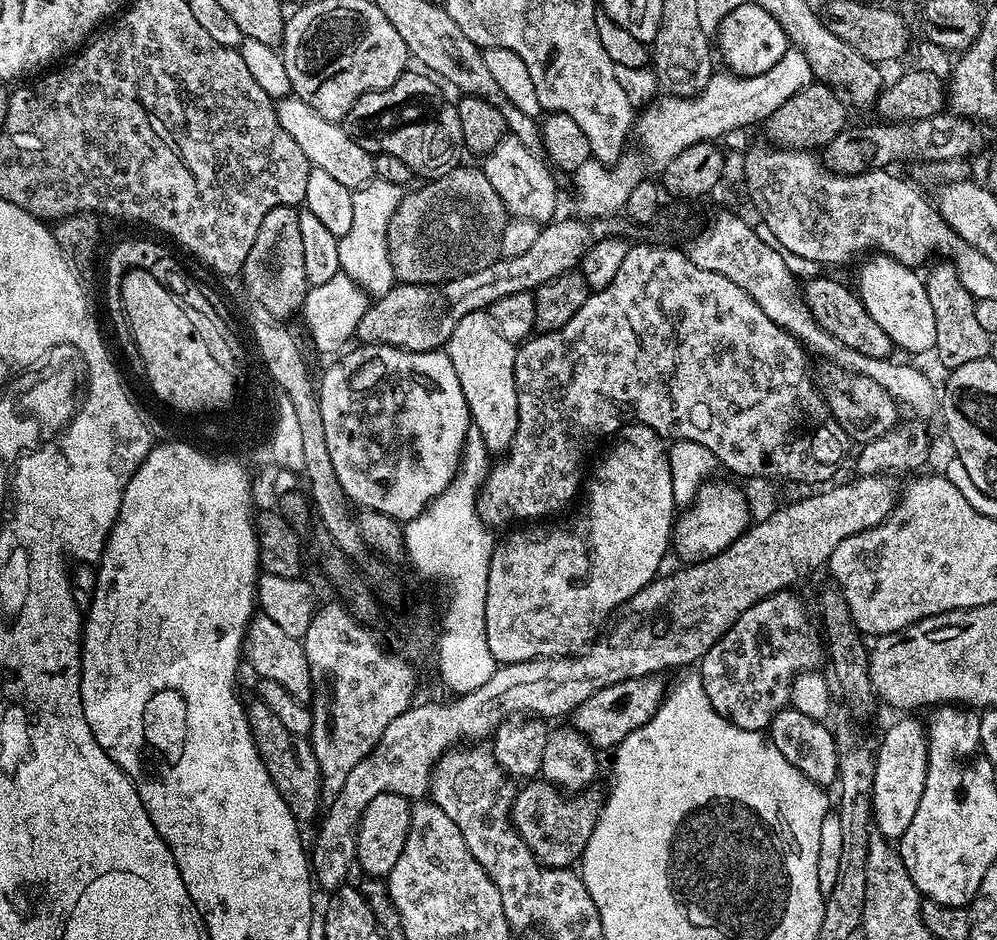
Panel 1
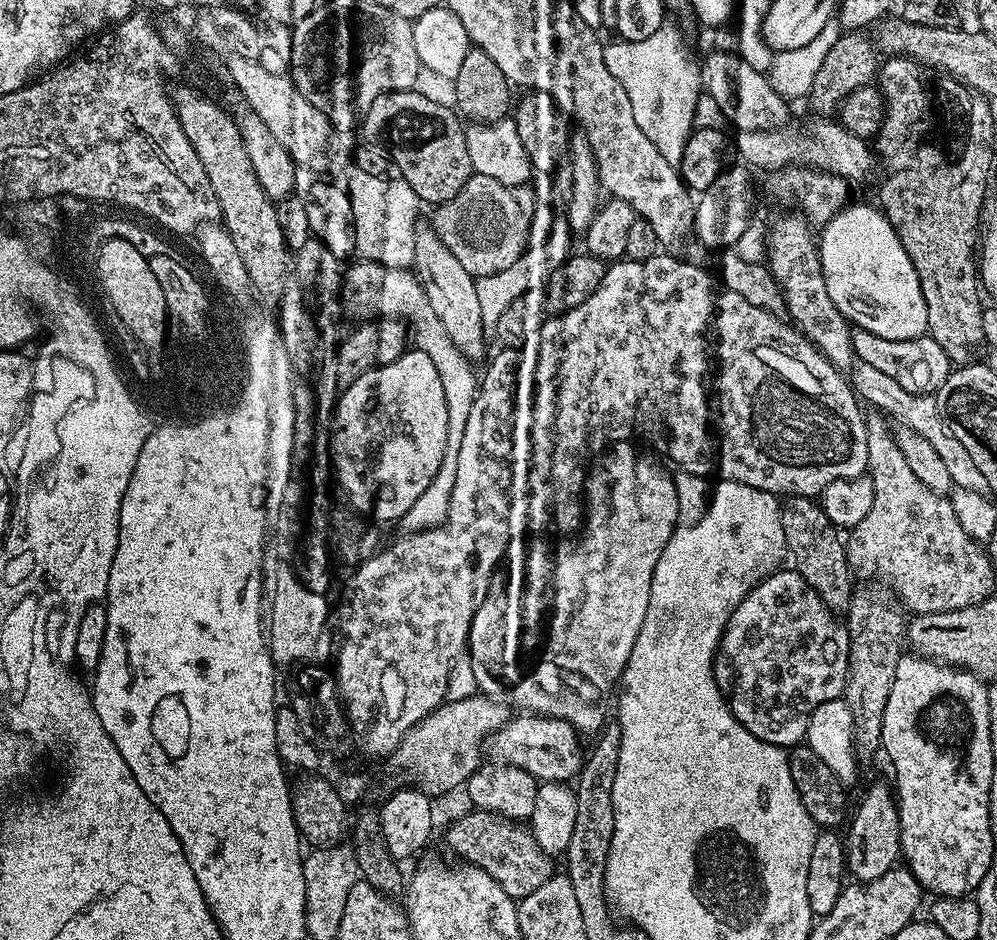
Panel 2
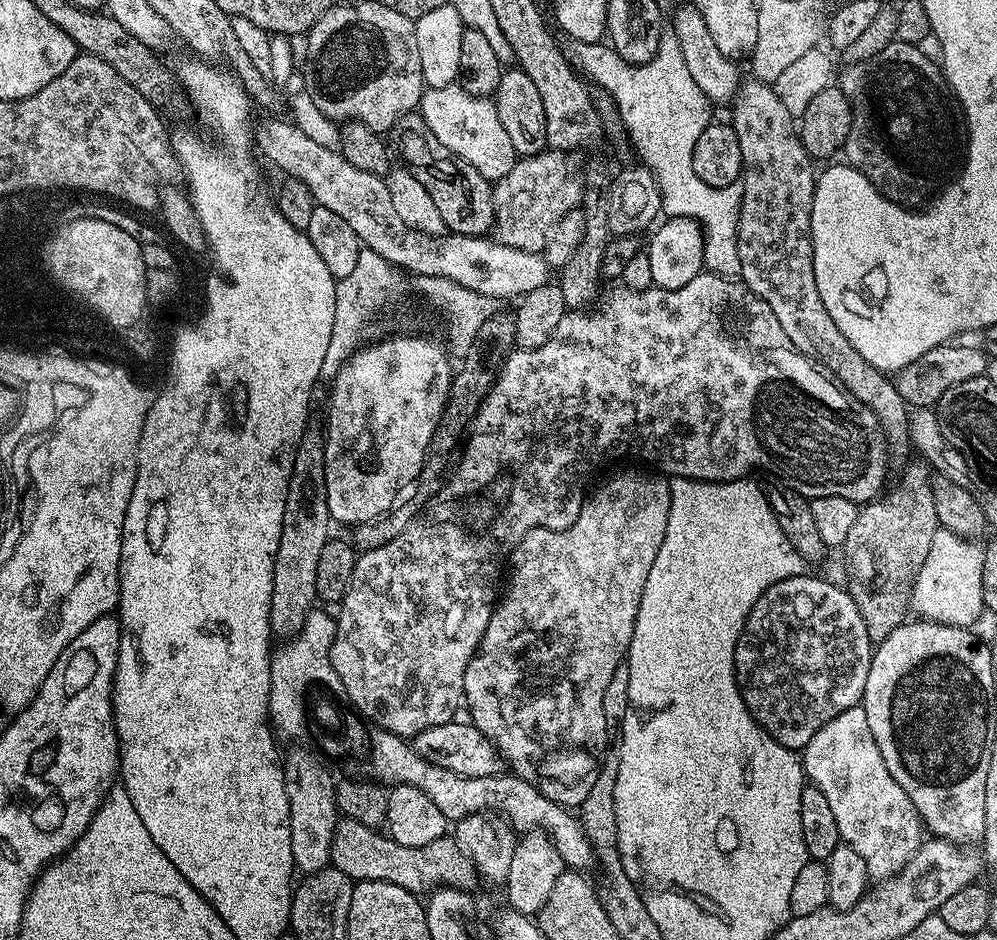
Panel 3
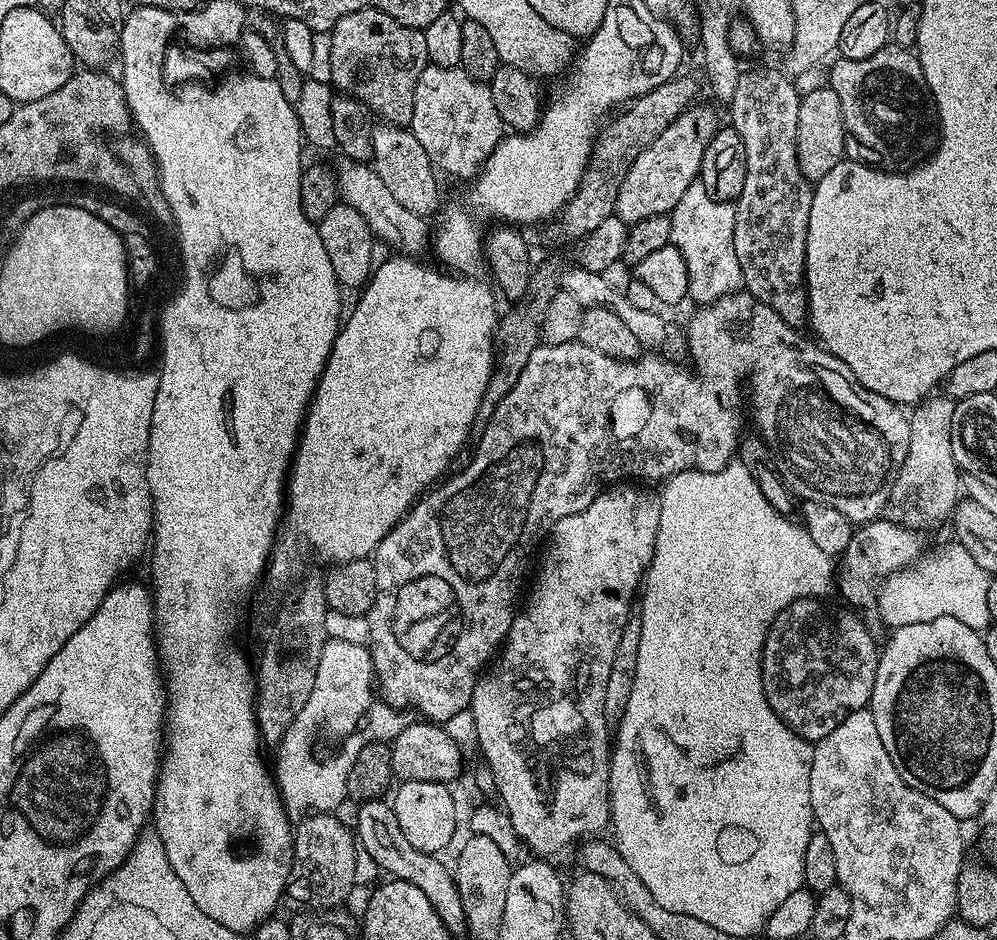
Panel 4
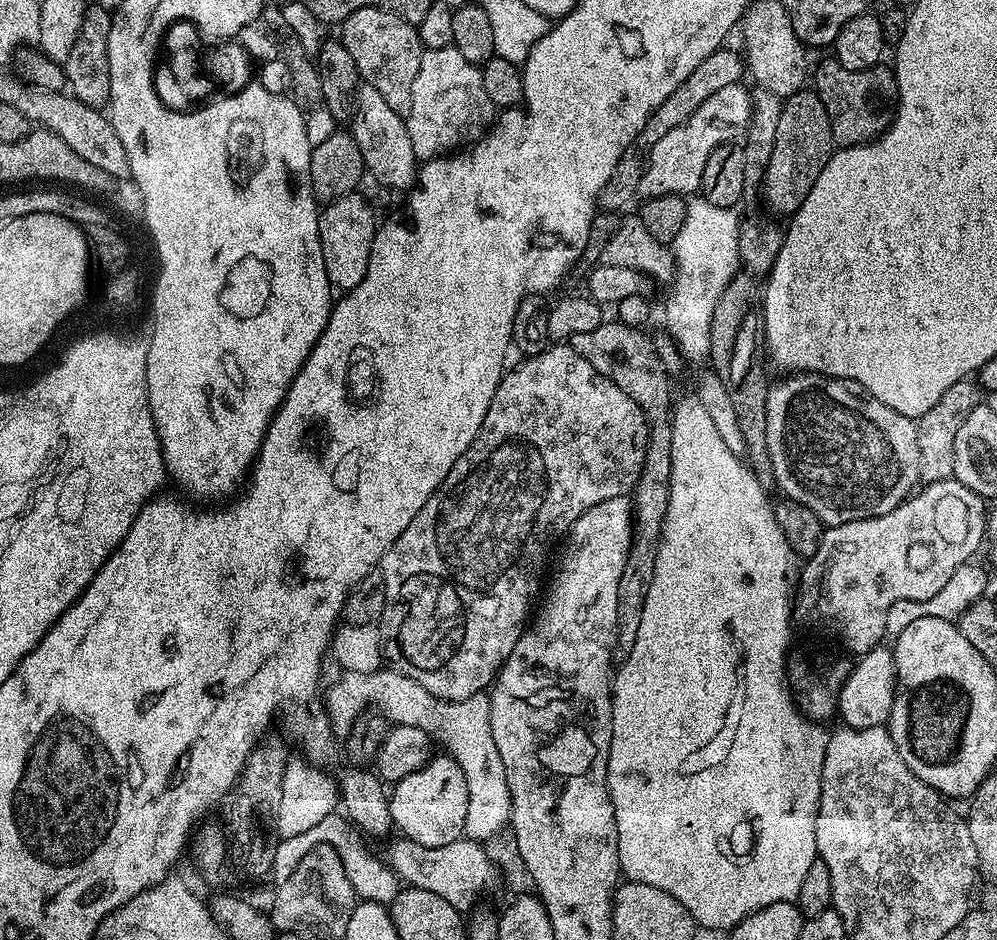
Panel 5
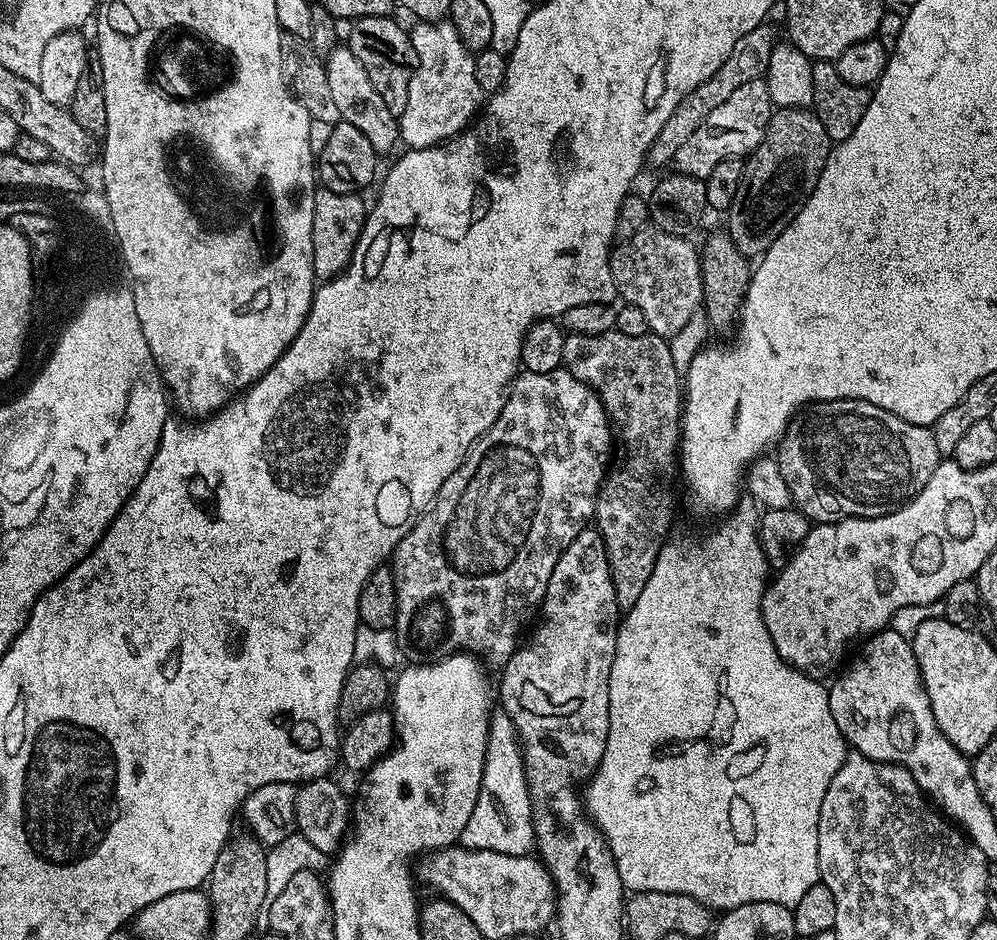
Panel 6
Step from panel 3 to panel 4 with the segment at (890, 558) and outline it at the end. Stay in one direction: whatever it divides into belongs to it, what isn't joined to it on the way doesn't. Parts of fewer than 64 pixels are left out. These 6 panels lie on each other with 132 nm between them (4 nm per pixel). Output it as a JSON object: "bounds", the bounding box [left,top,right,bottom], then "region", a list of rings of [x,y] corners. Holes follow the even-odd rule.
{"bounds":[882,394,962,530],"region":[[[947,394],[929,395],[911,409],[910,450],[906,450],[906,462],[898,470],[890,486],[888,501],[882,513],[883,519],[904,528],[925,530],[949,519],[953,508],[962,496],[962,473],[954,462],[954,450],[950,430],[954,422],[956,401]]]}

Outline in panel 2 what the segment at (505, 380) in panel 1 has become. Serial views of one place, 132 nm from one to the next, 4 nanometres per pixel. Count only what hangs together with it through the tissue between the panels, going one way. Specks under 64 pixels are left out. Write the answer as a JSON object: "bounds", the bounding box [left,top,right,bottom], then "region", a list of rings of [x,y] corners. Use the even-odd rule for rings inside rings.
{"bounds":[411,226,486,362],"region":[[[424,226],[416,233],[414,242],[414,258],[411,267],[414,269],[420,283],[426,290],[426,298],[430,298],[430,306],[434,306],[434,314],[442,321],[442,326],[446,326],[446,334],[450,334],[454,346],[471,362],[485,359],[484,337],[486,331],[482,320],[481,307],[478,304],[478,290],[476,281],[466,269],[462,267],[462,262],[446,250],[446,246],[438,238],[438,234],[432,227]]]}

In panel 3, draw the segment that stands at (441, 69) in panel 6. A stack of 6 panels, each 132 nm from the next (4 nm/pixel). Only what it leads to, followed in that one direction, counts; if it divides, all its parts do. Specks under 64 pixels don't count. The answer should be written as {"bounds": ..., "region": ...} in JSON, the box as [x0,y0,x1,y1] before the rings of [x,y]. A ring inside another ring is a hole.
{"bounds":[418,83,518,182],"region":[[[459,83],[441,88],[425,87],[418,111],[426,126],[434,130],[434,138],[438,138],[446,150],[470,162],[478,174],[495,182],[514,170],[518,159],[514,145],[502,127],[495,103],[489,97],[470,94]]]}

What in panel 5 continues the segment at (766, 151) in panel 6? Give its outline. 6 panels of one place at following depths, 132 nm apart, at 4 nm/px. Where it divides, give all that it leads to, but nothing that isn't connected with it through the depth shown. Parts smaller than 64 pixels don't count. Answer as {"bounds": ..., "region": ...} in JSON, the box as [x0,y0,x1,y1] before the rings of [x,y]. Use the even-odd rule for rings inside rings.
{"bounds":[764,90,833,212],"region":[[[801,90],[787,97],[780,106],[774,150],[770,152],[770,162],[764,171],[765,202],[776,212],[797,212],[814,182],[818,182],[818,174],[822,174],[833,151],[832,123],[815,91]]]}

